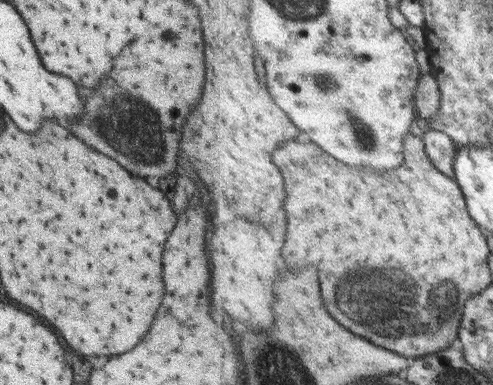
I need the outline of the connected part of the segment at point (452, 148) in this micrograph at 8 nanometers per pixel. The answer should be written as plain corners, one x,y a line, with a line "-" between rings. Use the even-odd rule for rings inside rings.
426,126
423,140
427,144
428,154
433,158
437,167
441,171
448,173
448,176
455,178
457,175
455,171
455,158
459,154
461,145
457,144
446,131

